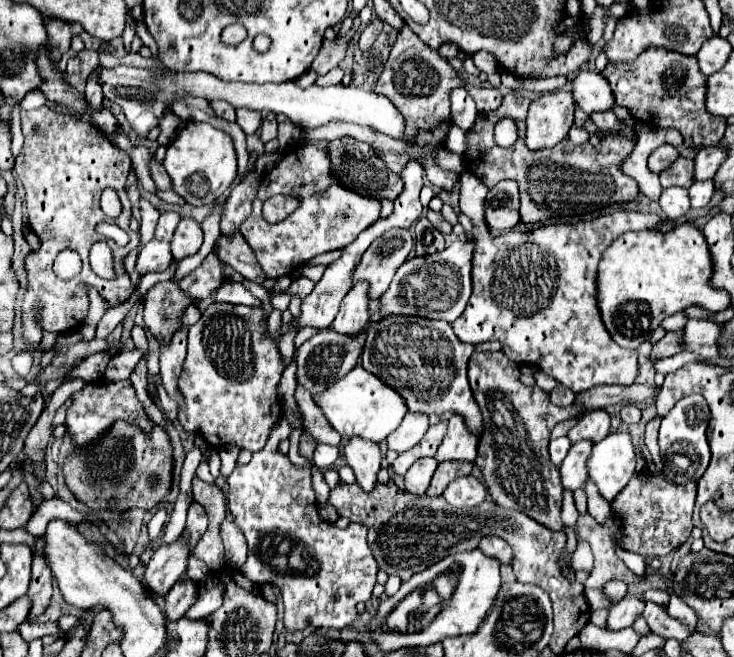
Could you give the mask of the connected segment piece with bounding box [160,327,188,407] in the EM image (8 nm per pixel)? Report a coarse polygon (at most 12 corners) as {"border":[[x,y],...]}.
{"border":[[188,327],[160,347],[160,377],[166,393],[182,407],[178,377],[186,359]]}

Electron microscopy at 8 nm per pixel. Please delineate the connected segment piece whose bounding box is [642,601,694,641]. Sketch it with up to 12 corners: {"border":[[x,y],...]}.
{"border":[[646,601],[642,617],[650,631],[686,639],[694,629],[672,619],[660,605]]}

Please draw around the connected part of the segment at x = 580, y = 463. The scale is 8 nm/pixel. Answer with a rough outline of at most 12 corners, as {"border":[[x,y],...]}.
{"border":[[574,443],[560,465],[564,489],[586,483],[594,443]]}

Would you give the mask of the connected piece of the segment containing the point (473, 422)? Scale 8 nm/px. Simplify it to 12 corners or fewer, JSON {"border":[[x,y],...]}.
{"border":[[418,315],[370,323],[360,363],[410,411],[482,415],[474,345]]}

